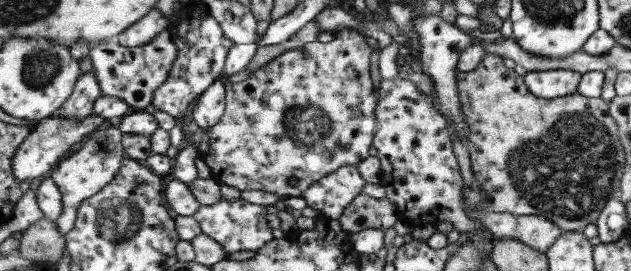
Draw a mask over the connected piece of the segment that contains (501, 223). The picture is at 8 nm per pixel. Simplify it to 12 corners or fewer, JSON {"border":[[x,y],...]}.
{"border":[[473,211],[495,241],[545,253],[565,232],[537,215]]}

